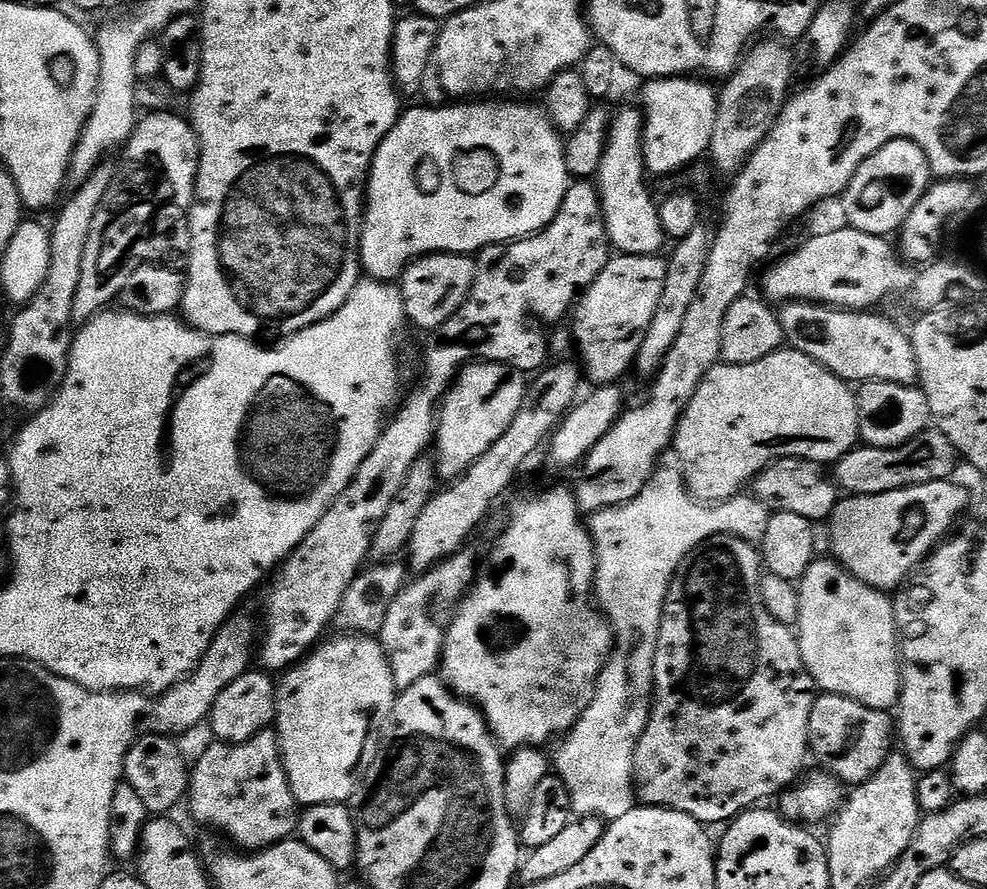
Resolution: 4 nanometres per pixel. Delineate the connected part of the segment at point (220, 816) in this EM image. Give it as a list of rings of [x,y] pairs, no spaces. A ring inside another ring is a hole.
[[[275,731],[259,732],[241,744],[212,742],[212,745],[191,765],[186,804],[192,807],[192,816],[200,824],[221,832],[228,840],[237,844],[237,849],[251,854],[281,844],[298,828],[298,805],[286,778],[284,763],[280,760],[280,743]]]

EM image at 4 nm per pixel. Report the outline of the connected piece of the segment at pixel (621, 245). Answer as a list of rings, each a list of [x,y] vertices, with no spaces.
[[[639,107],[624,108],[613,115],[608,128],[608,145],[602,154],[594,183],[600,193],[600,209],[608,243],[626,256],[655,256],[666,244],[657,201],[648,193],[644,166],[644,118]]]

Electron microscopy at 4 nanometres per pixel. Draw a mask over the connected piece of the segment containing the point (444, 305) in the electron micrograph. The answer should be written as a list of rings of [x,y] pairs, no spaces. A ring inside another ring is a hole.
[[[434,252],[430,256],[418,256],[399,277],[398,287],[404,299],[404,314],[420,328],[431,330],[442,326],[470,294],[470,286],[474,286],[476,261],[468,254],[451,252]]]

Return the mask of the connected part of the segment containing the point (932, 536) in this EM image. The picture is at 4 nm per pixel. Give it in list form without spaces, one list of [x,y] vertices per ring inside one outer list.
[[[951,479],[890,490],[877,496],[848,496],[837,503],[830,517],[835,559],[863,584],[891,593],[944,543],[969,504],[966,489],[956,486]]]

